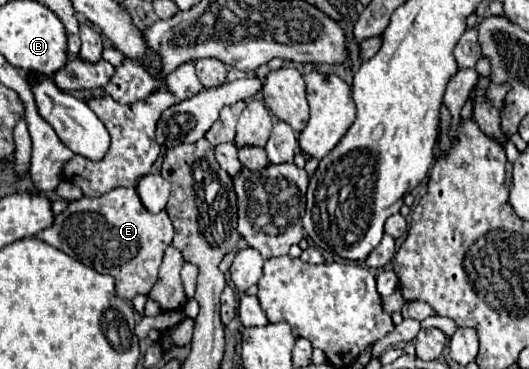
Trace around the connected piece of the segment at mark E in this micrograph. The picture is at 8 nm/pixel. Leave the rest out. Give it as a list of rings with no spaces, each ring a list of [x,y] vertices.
[[[115,188],[97,198],[69,202],[69,208],[55,216],[53,226],[39,232],[37,238],[97,272],[113,276],[119,296],[131,300],[137,294],[149,294],[157,282],[163,252],[173,240],[173,222],[165,210],[159,214],[147,212],[135,188]]]

